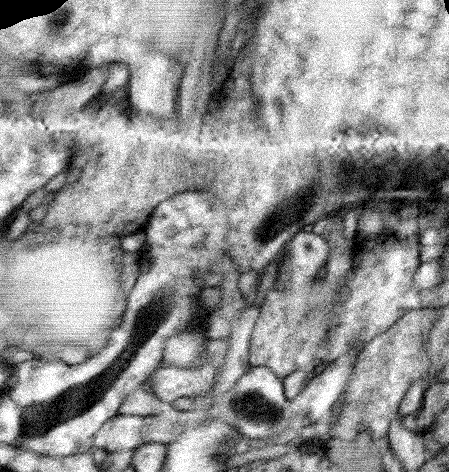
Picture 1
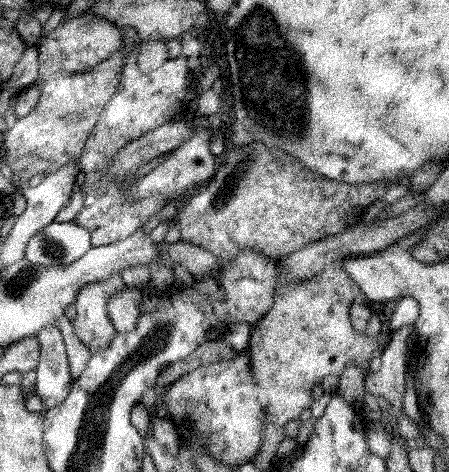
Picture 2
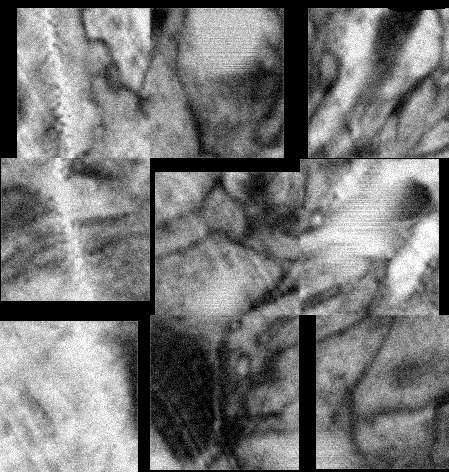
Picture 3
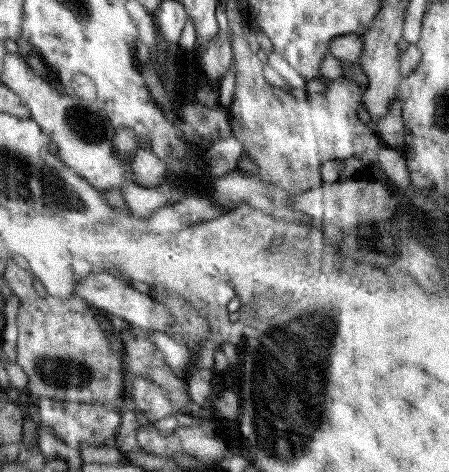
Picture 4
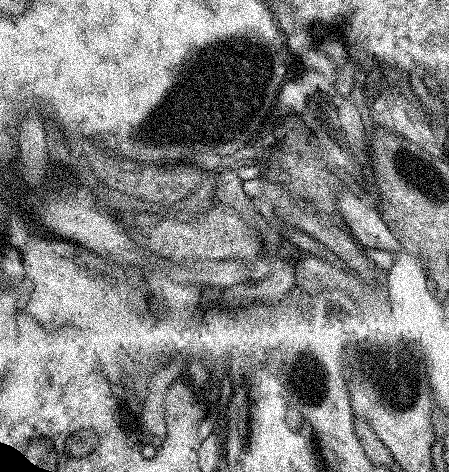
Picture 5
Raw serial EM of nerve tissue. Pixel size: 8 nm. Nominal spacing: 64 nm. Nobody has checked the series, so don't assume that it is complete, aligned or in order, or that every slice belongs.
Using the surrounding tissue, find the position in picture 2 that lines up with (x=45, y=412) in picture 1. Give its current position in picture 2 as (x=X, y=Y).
(x=90, y=452)

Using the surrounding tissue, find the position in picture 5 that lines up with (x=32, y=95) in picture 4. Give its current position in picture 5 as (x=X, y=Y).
(x=344, y=437)

